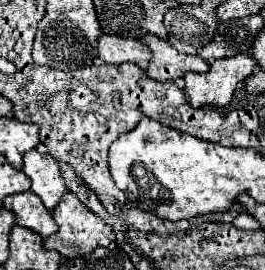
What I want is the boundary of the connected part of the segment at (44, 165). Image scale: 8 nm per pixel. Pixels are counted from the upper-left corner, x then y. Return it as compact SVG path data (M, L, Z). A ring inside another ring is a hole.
M37 149L29 151L23 161L25 161L23 171L33 181L31 191L43 199L43 205L49 211L53 211L61 197L67 193L59 163L51 155L39 153Z

